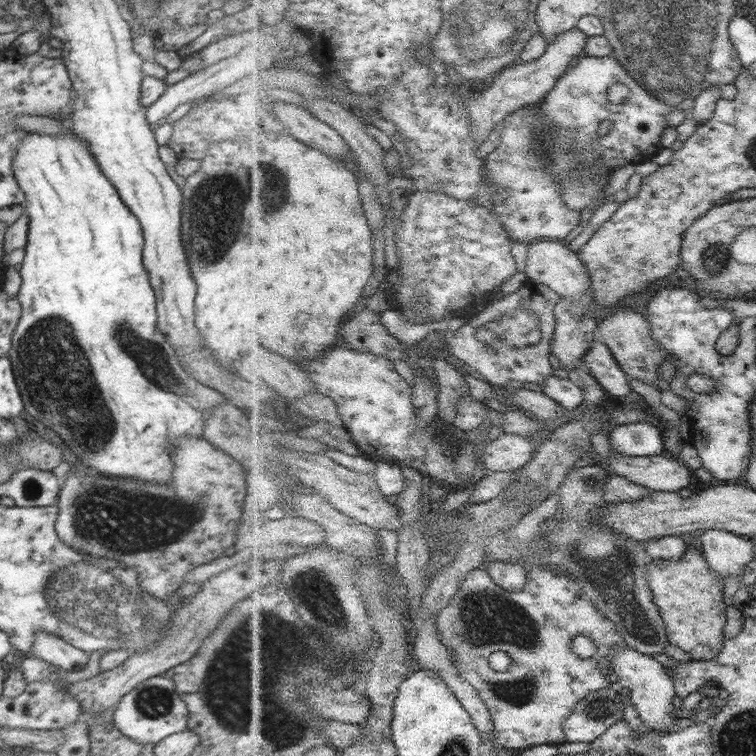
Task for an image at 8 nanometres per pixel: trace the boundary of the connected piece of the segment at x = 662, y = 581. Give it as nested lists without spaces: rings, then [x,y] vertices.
[[[688,547],[686,557],[680,561],[653,558],[647,572],[655,601],[665,618],[671,642],[690,653],[693,661],[716,659],[725,648],[722,634],[726,624],[726,604],[722,598],[725,580],[710,567],[701,548]]]

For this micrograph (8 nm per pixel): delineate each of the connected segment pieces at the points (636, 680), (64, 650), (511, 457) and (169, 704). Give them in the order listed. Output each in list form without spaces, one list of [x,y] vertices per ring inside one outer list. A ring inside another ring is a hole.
[[[627,646],[626,649],[612,655],[612,669],[618,674],[625,691],[631,692],[631,699],[636,705],[646,726],[654,731],[671,732],[678,726],[674,698],[677,694],[676,678],[668,674],[670,668],[652,655],[646,655],[636,648]]]
[[[38,631],[33,644],[32,657],[40,658],[66,671],[80,671],[89,662],[90,654],[74,648],[62,637],[46,631]]]
[[[502,433],[496,440],[487,441],[483,445],[484,463],[488,468],[488,472],[510,472],[518,471],[523,469],[528,463],[532,462],[533,458],[536,456],[538,450],[538,445],[536,445],[532,440],[516,433]]]
[[[156,675],[138,683],[121,698],[114,711],[113,723],[122,734],[140,744],[158,744],[167,736],[186,730],[188,718],[188,707],[176,692],[174,681]]]

